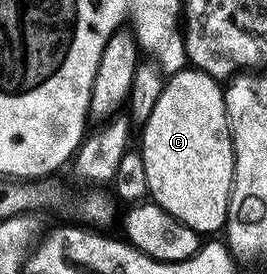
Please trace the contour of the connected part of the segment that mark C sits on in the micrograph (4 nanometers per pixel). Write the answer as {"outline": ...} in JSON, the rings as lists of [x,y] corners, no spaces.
{"outline":[[[192,67],[185,68],[181,73],[172,74],[155,111],[151,111],[151,119],[143,126],[143,133],[145,138],[141,141],[141,157],[145,160],[143,171],[147,175],[149,197],[163,211],[191,227],[196,233],[220,234],[228,223],[233,176],[237,166],[233,154],[233,132],[229,130],[229,116],[222,82]]]}

